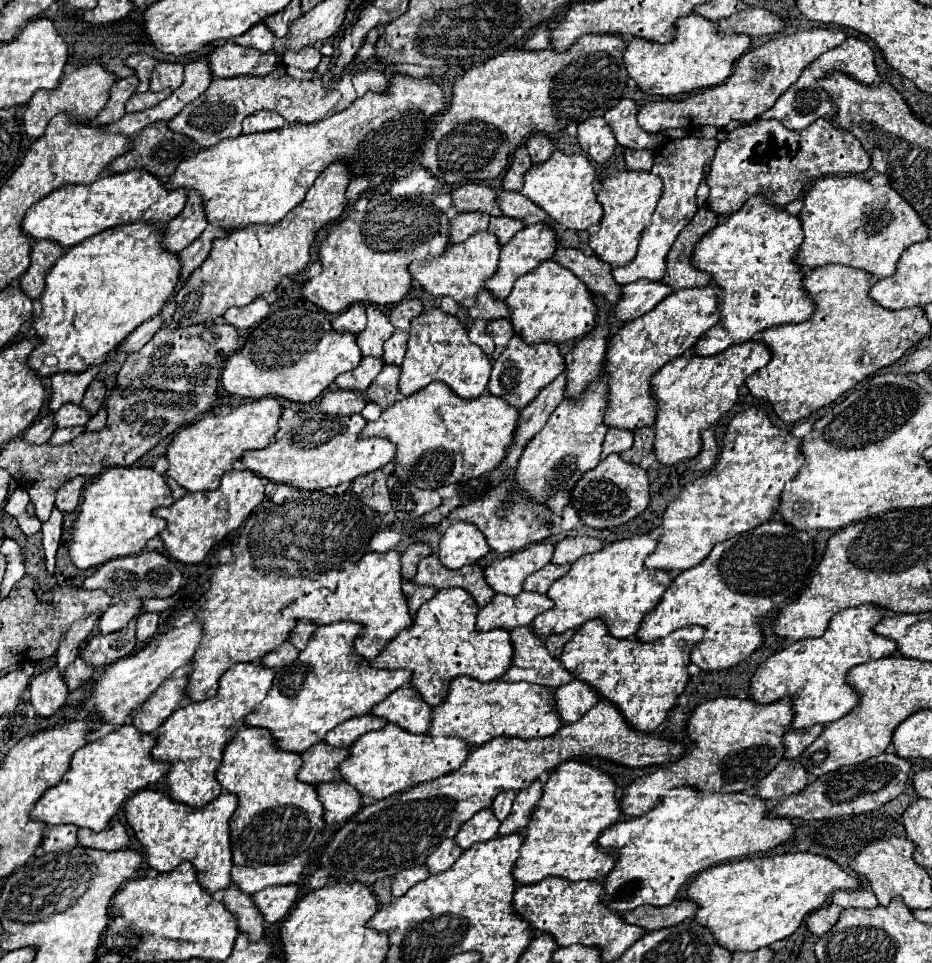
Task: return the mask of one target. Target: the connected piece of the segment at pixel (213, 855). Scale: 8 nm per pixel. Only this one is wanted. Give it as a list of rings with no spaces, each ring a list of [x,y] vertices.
[[[141,790],[125,802],[125,820],[135,830],[143,846],[145,862],[157,872],[169,872],[181,862],[193,862],[199,884],[213,894],[229,886],[231,876],[231,848],[229,848],[229,818],[237,808],[237,796],[221,792],[213,802],[191,808],[173,802],[167,794],[155,790]]]

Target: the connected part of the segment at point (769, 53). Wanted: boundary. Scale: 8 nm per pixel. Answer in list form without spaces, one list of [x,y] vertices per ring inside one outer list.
[[[811,28],[805,32],[797,32],[791,36],[773,38],[767,44],[749,50],[743,54],[735,66],[731,76],[717,86],[699,90],[697,94],[687,96],[685,100],[651,100],[637,112],[637,122],[647,132],[663,132],[669,128],[685,128],[699,130],[703,126],[725,128],[731,120],[751,122],[753,118],[767,112],[773,102],[801,76],[801,72],[823,52],[843,44],[847,36],[839,30],[829,28]]]

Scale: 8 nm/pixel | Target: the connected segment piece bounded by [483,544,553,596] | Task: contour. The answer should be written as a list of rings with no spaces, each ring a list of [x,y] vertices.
[[[533,544],[521,552],[515,552],[503,560],[495,560],[485,568],[485,582],[497,592],[507,596],[517,596],[523,590],[523,582],[529,574],[541,570],[551,562],[553,546],[551,544]]]

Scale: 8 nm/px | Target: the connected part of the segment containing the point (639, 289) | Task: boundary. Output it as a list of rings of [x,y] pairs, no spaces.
[[[637,280],[627,284],[621,292],[621,304],[613,308],[613,314],[621,322],[629,322],[653,310],[663,298],[667,298],[673,290],[661,282],[651,280]]]

